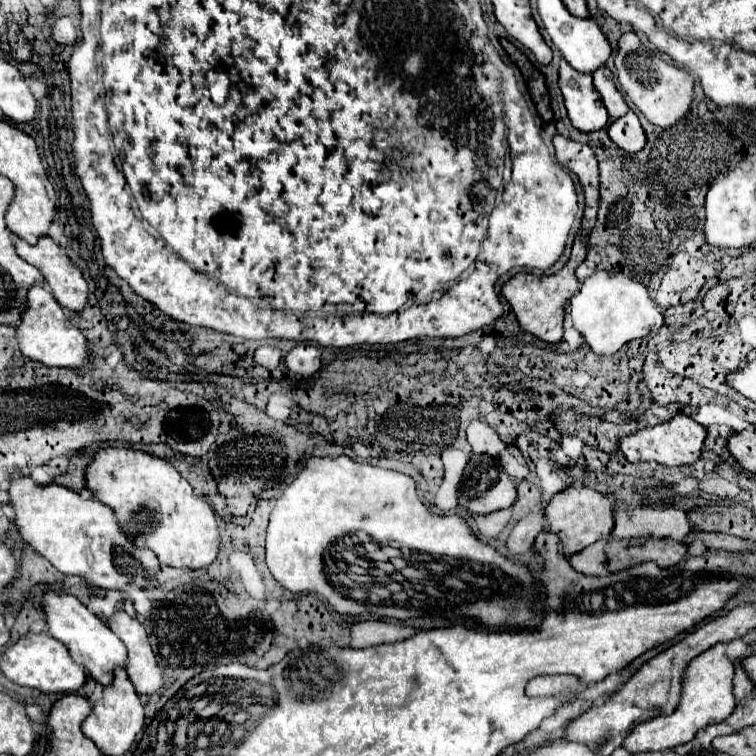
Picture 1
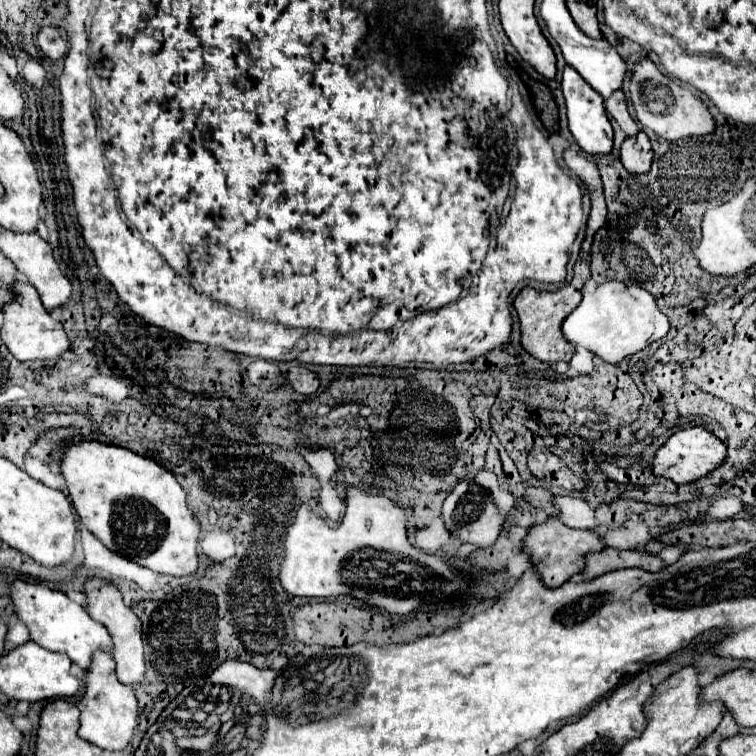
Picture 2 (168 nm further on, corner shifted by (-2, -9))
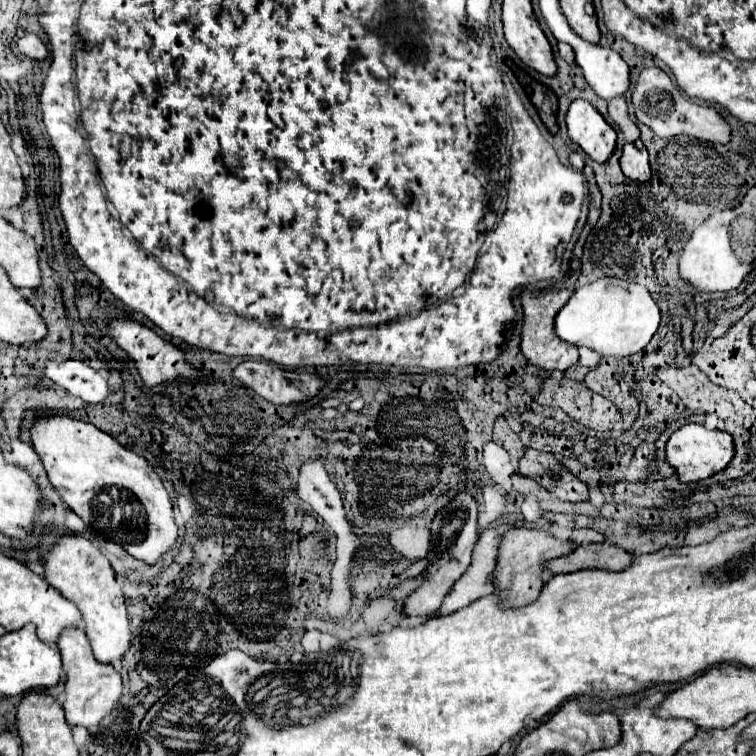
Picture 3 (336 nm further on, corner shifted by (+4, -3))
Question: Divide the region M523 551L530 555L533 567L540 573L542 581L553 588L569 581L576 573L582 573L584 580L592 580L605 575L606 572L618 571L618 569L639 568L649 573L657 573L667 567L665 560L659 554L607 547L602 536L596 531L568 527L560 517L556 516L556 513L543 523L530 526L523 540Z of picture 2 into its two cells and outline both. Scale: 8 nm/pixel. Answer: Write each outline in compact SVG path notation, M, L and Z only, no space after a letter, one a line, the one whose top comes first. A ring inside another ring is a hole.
M556 513L543 523L530 526L523 540L523 551L528 552L533 567L540 573L540 578L548 587L559 587L576 573L582 573L585 557L588 553L604 551L607 548L602 536L593 529L574 529L563 523Z
M607 547L604 551L591 552L586 555L582 575L584 575L584 580L592 580L605 575L606 572L618 571L618 569L639 568L649 573L657 573L664 567L667 567L667 564L659 554Z

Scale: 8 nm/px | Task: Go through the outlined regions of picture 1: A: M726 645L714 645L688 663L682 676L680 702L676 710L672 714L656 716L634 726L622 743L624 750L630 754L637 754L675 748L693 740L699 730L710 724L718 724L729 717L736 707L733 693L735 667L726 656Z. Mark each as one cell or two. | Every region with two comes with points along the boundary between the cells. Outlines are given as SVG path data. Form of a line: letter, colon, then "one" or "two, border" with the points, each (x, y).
A: one

